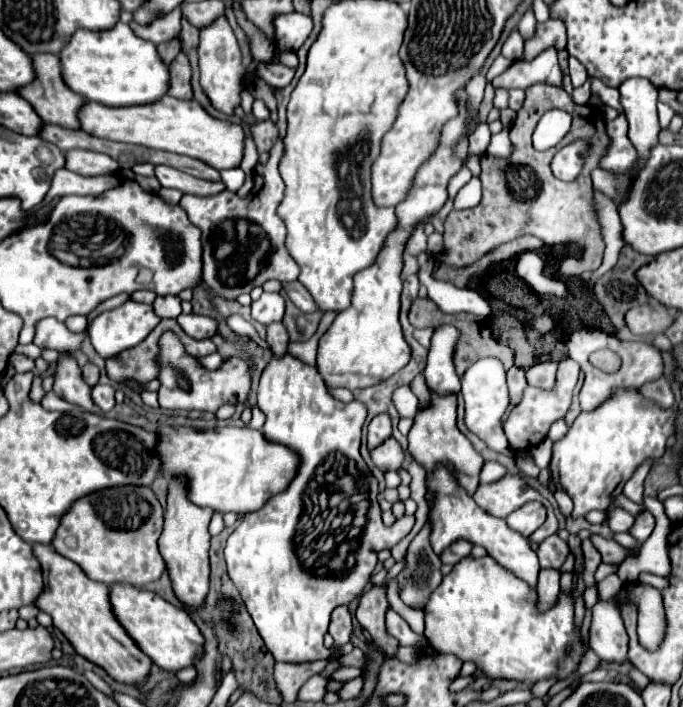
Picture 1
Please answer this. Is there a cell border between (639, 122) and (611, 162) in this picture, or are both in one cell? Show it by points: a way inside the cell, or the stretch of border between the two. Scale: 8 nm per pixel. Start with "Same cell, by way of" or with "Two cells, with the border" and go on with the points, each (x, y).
Two cells, with the border (624, 113), (626, 115), (626, 118), (628, 119), (629, 124), (628, 138), (630, 138), (632, 144), (636, 147), (637, 153), (639, 154), (638, 168)

